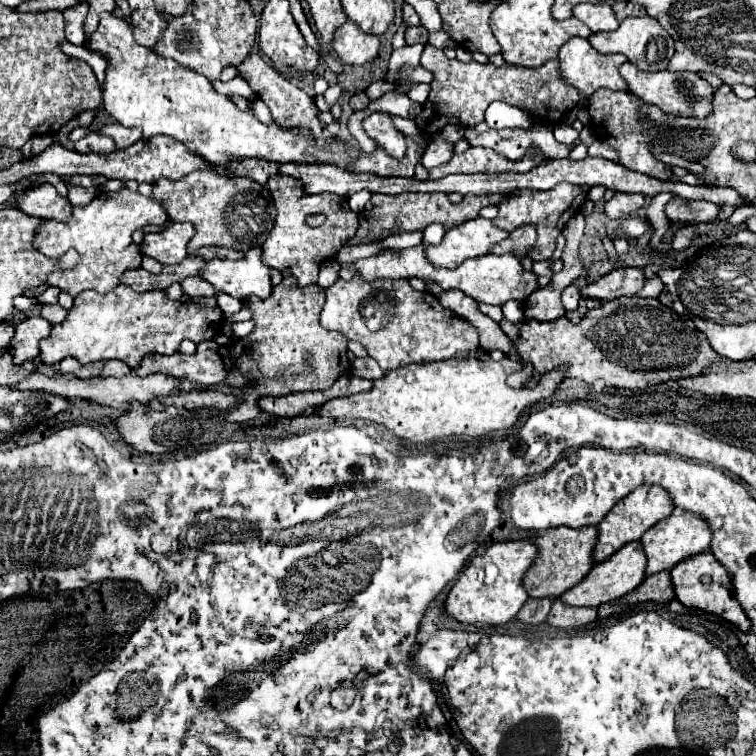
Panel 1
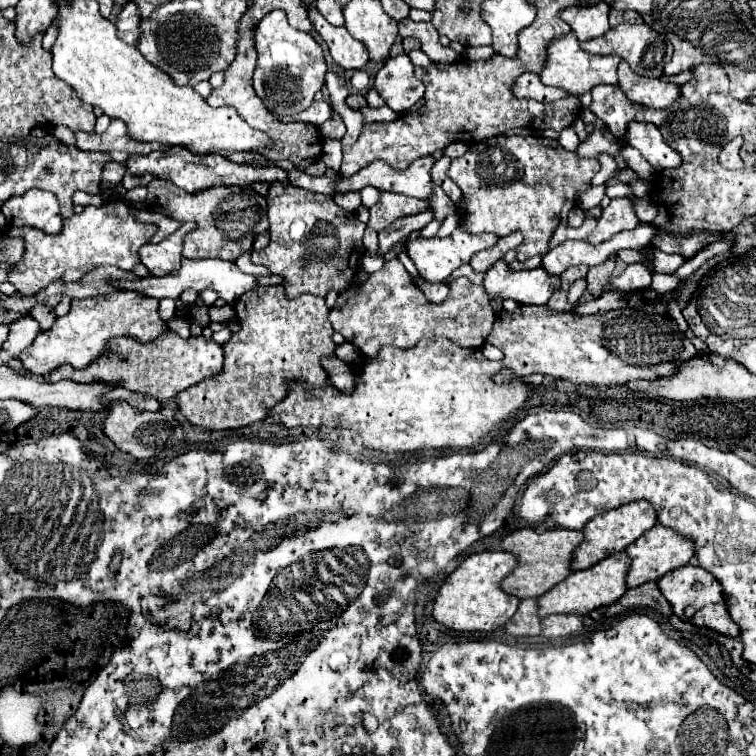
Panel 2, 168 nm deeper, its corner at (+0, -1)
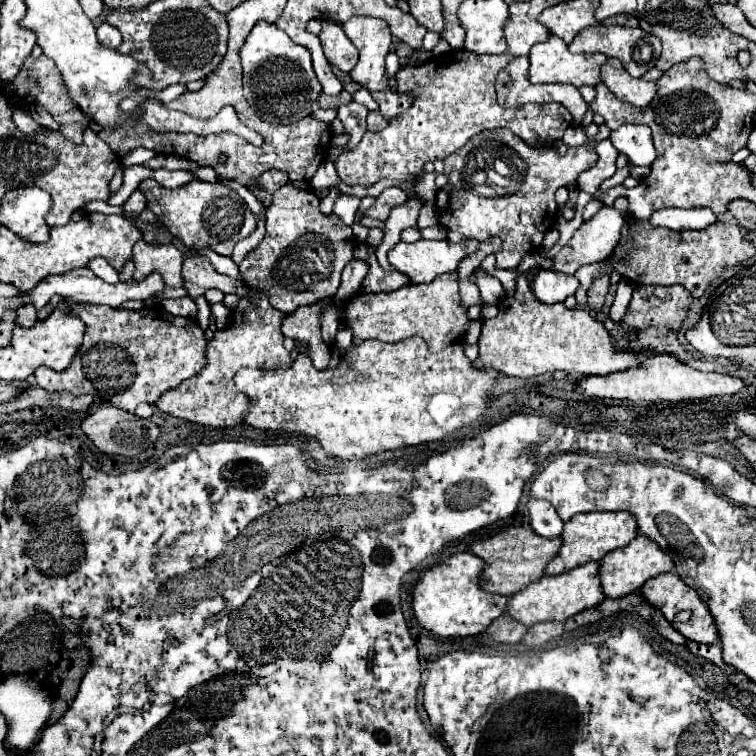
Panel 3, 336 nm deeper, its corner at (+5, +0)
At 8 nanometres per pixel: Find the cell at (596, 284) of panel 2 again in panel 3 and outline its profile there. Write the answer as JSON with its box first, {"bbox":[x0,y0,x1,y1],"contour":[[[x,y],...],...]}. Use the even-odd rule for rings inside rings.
{"bbox":[588,273,610,311],"contour":[[[602,273],[600,277],[596,277],[588,289],[588,307],[592,311],[600,311],[602,303],[604,303],[604,297],[608,293],[608,287],[610,287],[610,275]]]}

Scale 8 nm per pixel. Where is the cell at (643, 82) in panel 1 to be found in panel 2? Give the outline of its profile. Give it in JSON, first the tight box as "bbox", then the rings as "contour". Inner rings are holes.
{"bbox":[617,60,679,108],"contour":[[[625,60],[619,62],[617,76],[619,76],[619,88],[623,90],[623,94],[631,102],[647,106],[647,108],[667,108],[679,96],[677,84],[663,82],[659,78],[637,76]]]}

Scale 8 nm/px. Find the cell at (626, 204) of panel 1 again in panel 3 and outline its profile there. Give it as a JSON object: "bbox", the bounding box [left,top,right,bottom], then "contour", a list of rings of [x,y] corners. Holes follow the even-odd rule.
{"bbox":[554,205,626,273],"contour":[[[604,205],[594,217],[590,217],[588,221],[584,221],[578,231],[572,235],[572,239],[566,243],[566,247],[560,249],[560,253],[554,257],[554,271],[560,273],[576,273],[582,265],[590,265],[590,263],[600,263],[604,259],[608,259],[620,239],[620,229],[624,225],[626,219],[626,211],[618,211],[616,207],[608,207]]]}

